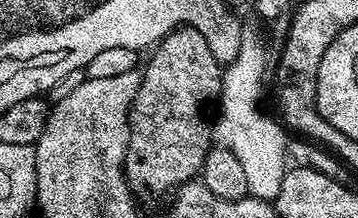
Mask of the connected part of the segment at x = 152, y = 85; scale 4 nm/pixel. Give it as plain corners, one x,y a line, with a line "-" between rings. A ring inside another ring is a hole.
181,26
171,31
157,43
154,47
151,59
142,67
141,73
143,79
141,80
141,88
137,88
137,96
131,105
131,115
129,116
129,144
127,145
127,155
123,161
123,175
127,177
127,184
131,188
132,195
143,198
163,198
166,199
168,195
179,189
180,186
186,182
198,179
200,177
203,165
205,164
205,156
211,150
213,145
213,126
209,121
207,122
207,105
214,103
218,99
219,91
223,88
223,76
221,73
221,59
213,56
213,48
211,42
205,40
205,36
201,32
197,32
194,26

